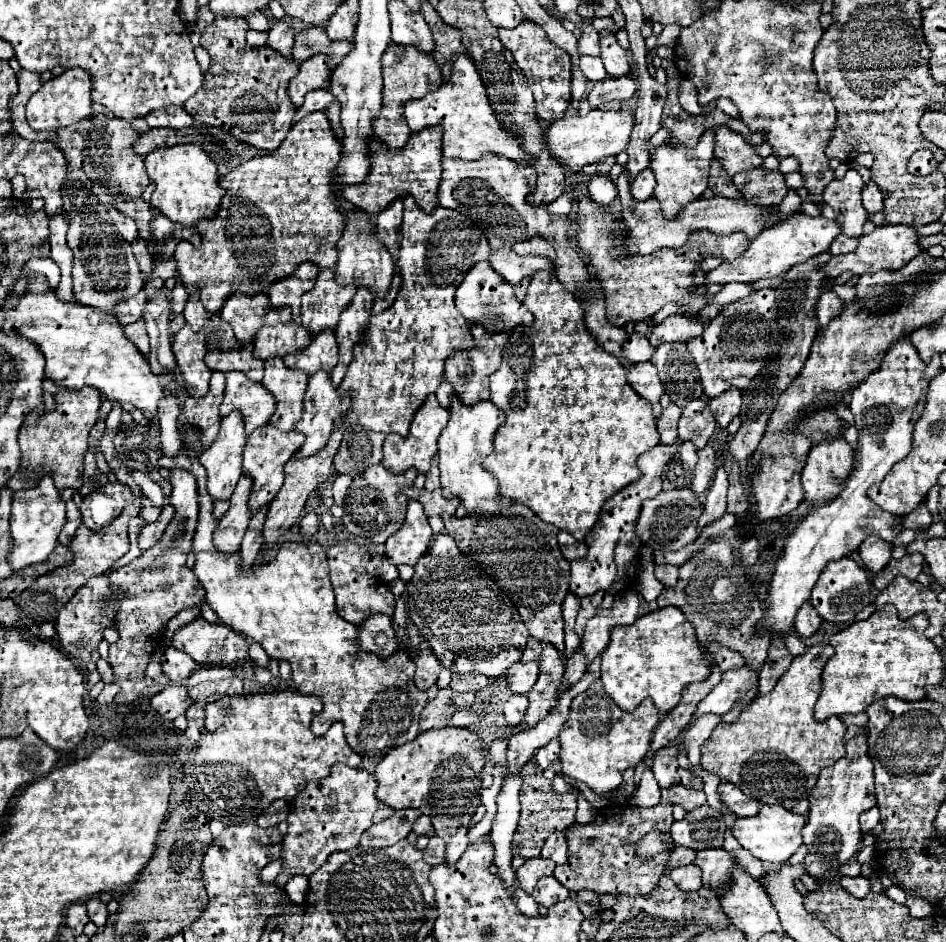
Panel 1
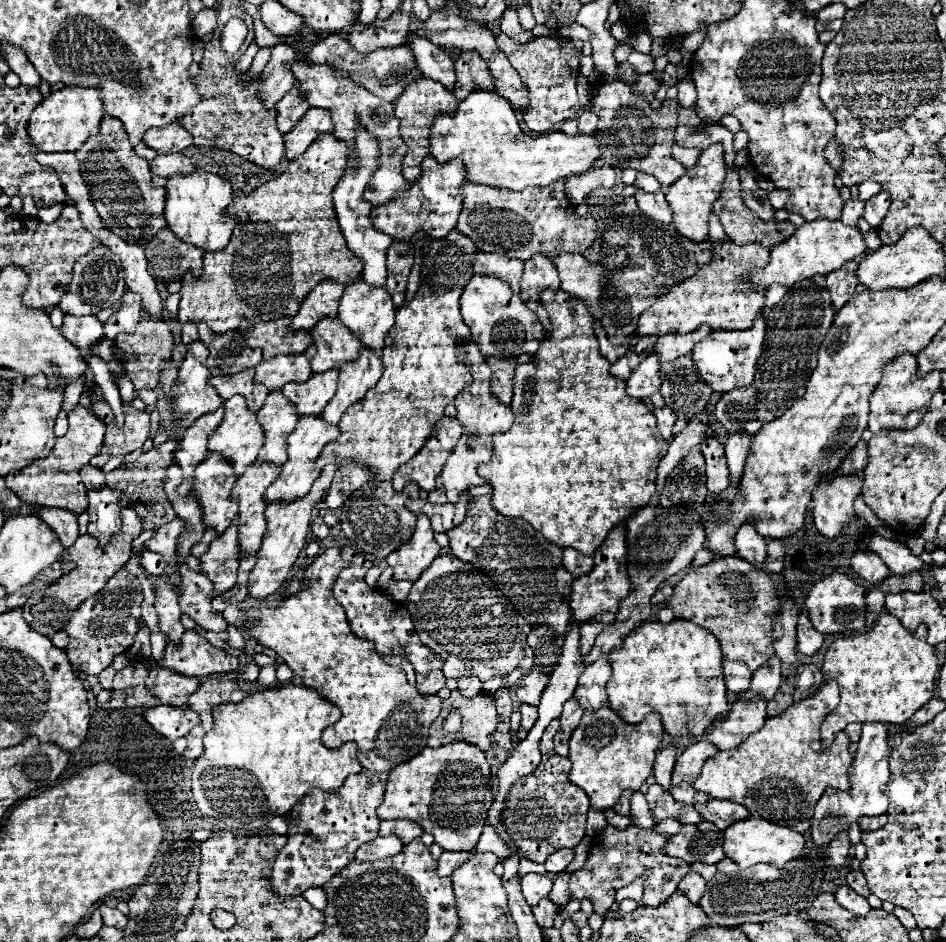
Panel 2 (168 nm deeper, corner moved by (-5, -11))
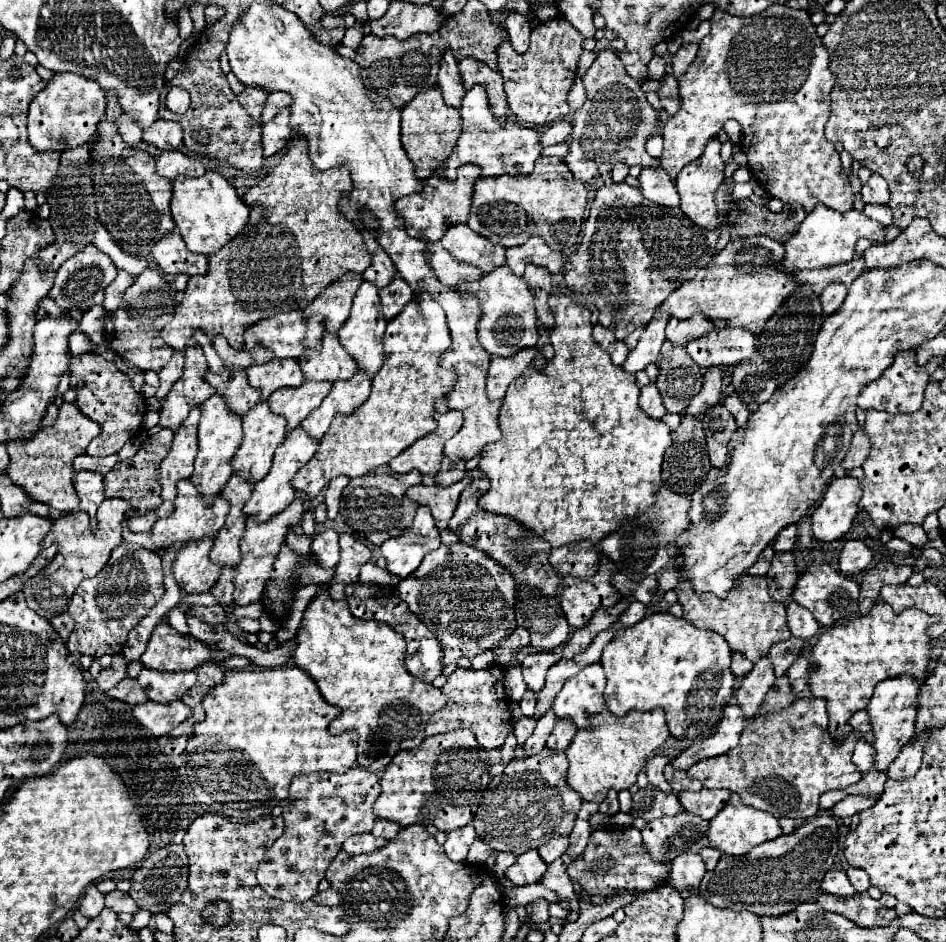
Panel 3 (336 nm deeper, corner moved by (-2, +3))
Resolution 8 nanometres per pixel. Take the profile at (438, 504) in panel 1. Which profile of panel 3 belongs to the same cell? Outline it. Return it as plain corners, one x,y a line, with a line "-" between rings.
466,476
464,480
460,480
458,484
454,486
412,486
408,490
408,498
422,504
422,506
428,506
432,510
432,516
434,520
450,520
454,510
456,510
456,504
458,504
458,498
460,498
460,492
472,482
470,476

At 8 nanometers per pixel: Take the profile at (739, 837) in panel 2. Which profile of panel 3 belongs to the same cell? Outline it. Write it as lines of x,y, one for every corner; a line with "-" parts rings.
730,794
726,806
710,820
708,826
708,840
712,848
718,848
722,854
732,854
732,856
742,856
748,854
754,846
774,840
782,834
782,828
778,820
772,814
766,814
762,810
756,810
752,806
746,806
738,794

